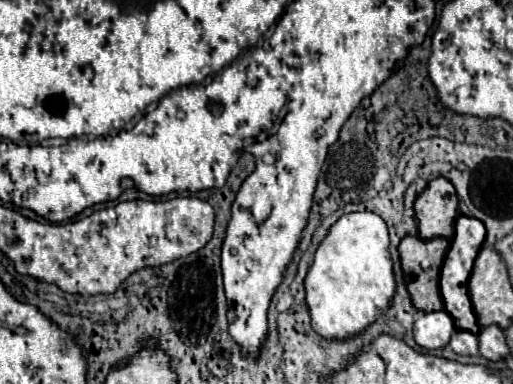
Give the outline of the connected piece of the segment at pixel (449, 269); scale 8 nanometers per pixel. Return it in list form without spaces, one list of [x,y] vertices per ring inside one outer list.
[[[458,215],[456,223],[454,223],[454,237],[452,237],[452,243],[450,243],[450,251],[446,255],[442,275],[440,275],[440,293],[442,293],[442,299],[444,299],[446,311],[454,319],[456,329],[464,329],[464,331],[470,331],[470,333],[478,333],[480,327],[476,323],[472,303],[468,299],[466,283],[468,283],[470,271],[472,271],[472,263],[474,263],[474,259],[476,259],[476,255],[478,255],[478,251],[480,251],[480,247],[484,243],[484,235],[486,235],[486,229],[478,219]]]

